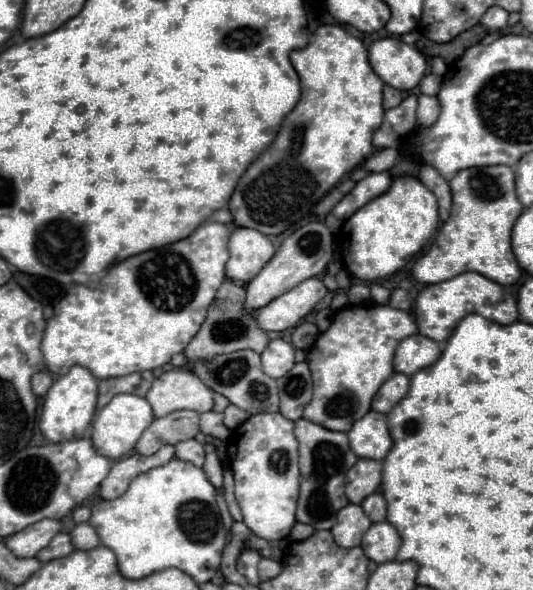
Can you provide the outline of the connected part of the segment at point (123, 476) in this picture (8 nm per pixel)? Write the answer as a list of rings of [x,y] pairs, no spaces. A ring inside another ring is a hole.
[[[162,446],[156,454],[152,456],[138,456],[138,454],[132,454],[128,458],[122,458],[118,460],[110,474],[102,480],[102,486],[100,486],[100,496],[104,500],[112,500],[112,498],[118,498],[126,492],[128,484],[132,482],[132,478],[136,478],[138,474],[142,472],[148,472],[150,468],[156,468],[156,466],[164,466],[166,462],[170,462],[174,458],[174,446]]]

